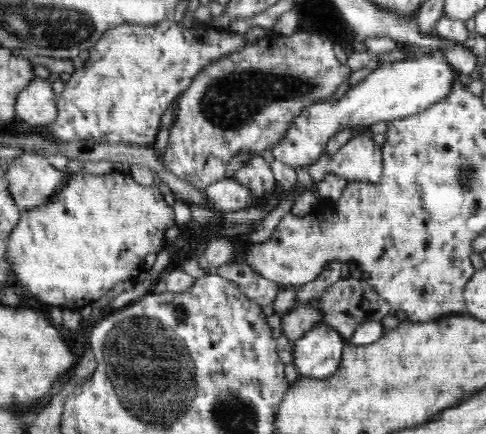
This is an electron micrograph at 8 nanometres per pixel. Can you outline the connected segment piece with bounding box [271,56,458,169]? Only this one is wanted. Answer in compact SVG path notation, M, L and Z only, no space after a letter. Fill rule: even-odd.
M408 58L408 62L395 61L384 63L364 76L364 80L350 87L340 100L330 97L320 104L304 108L300 116L292 119L292 128L272 147L275 161L282 162L292 169L313 166L326 152L330 138L343 129L371 128L377 122L390 123L406 119L420 113L432 104L449 96L452 85L458 81L449 62L440 58Z

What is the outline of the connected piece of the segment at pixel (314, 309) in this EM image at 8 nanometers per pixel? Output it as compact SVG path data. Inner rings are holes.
M302 305L281 316L281 332L288 340L295 341L316 324L322 323L323 310L319 306Z

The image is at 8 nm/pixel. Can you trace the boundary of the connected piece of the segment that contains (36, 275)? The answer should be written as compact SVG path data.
M86 171L76 172L72 174L64 186L60 187L58 192L55 192L51 196L50 200L43 204L43 206L36 207L34 210L21 211L19 222L16 223L15 231L12 233L11 239L8 240L7 247L7 260L11 260L11 274L14 274L14 287L22 288L24 292L32 294L34 298L46 304L52 306L60 306L62 308L82 308L86 306L88 302L92 302L105 296L108 290L112 291L112 288L118 284L118 282L124 282L125 280L137 280L143 276L144 271L144 258L148 254L158 253L164 246L164 234L166 228L176 225L175 214L173 207L169 206L160 189L157 185L142 186L134 181L130 175L120 173L104 174L103 176L96 176L96 174L88 174Z

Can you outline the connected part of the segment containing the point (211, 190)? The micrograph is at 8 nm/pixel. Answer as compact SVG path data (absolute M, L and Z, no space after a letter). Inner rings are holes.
M234 179L214 182L206 186L203 192L210 199L213 208L221 212L236 212L252 206L252 193L248 192L248 187L236 184Z

